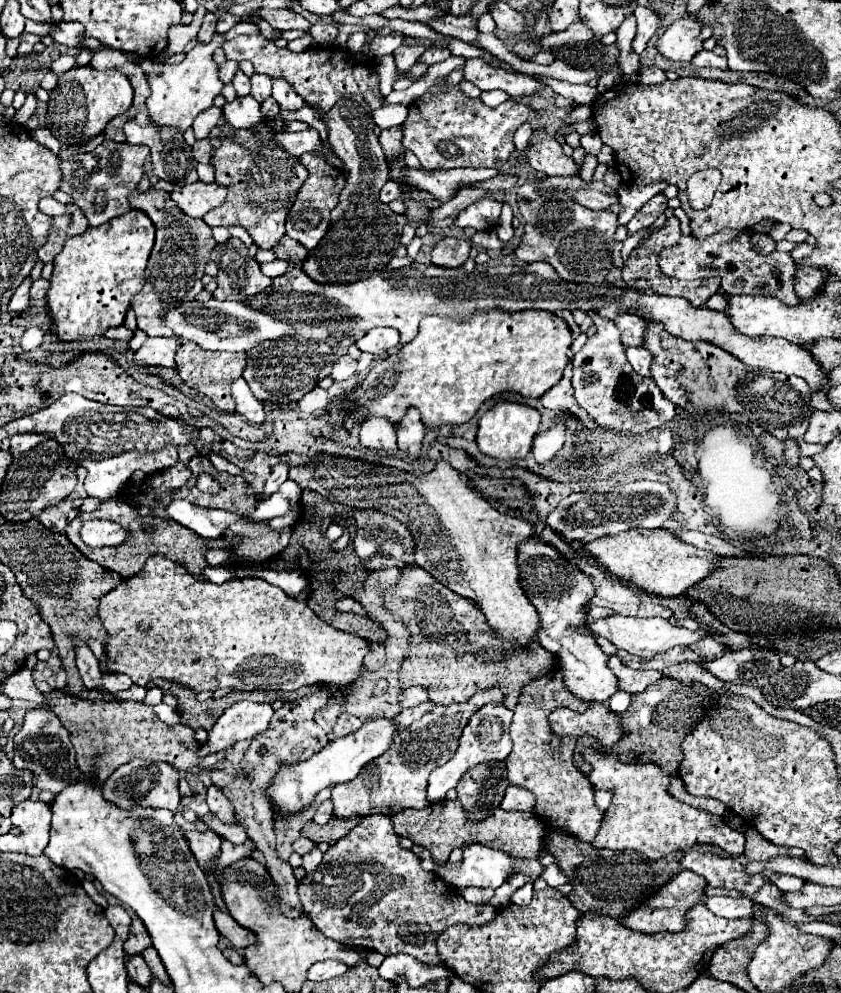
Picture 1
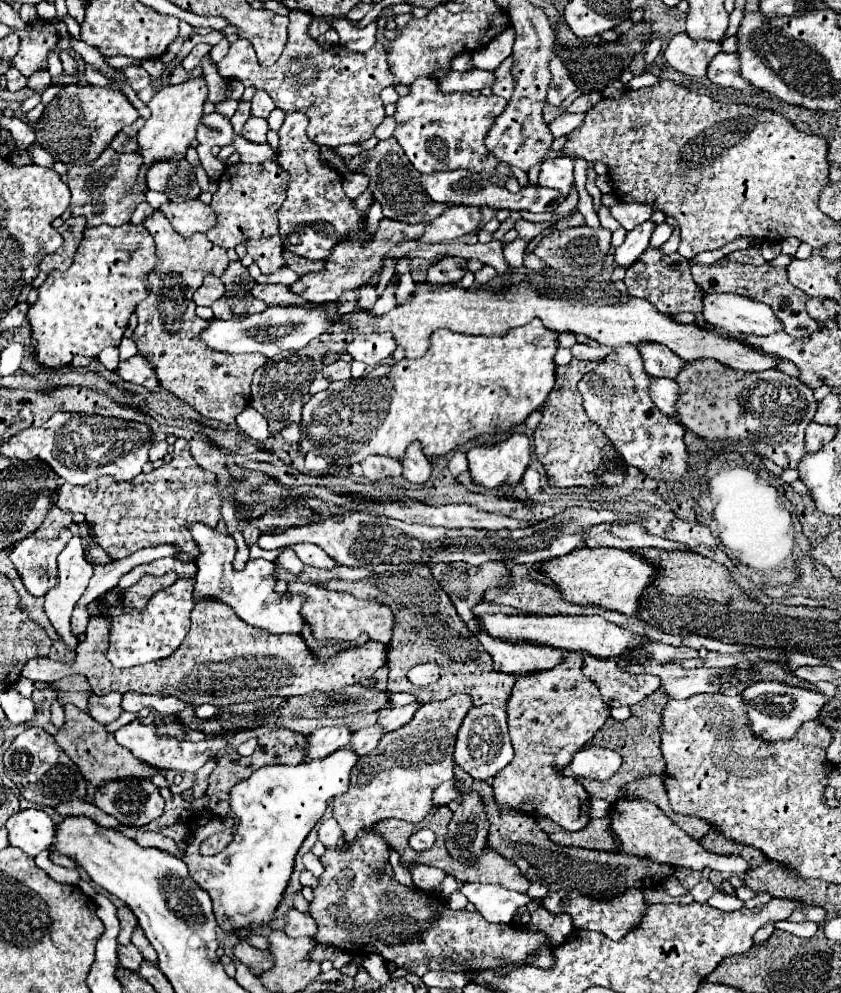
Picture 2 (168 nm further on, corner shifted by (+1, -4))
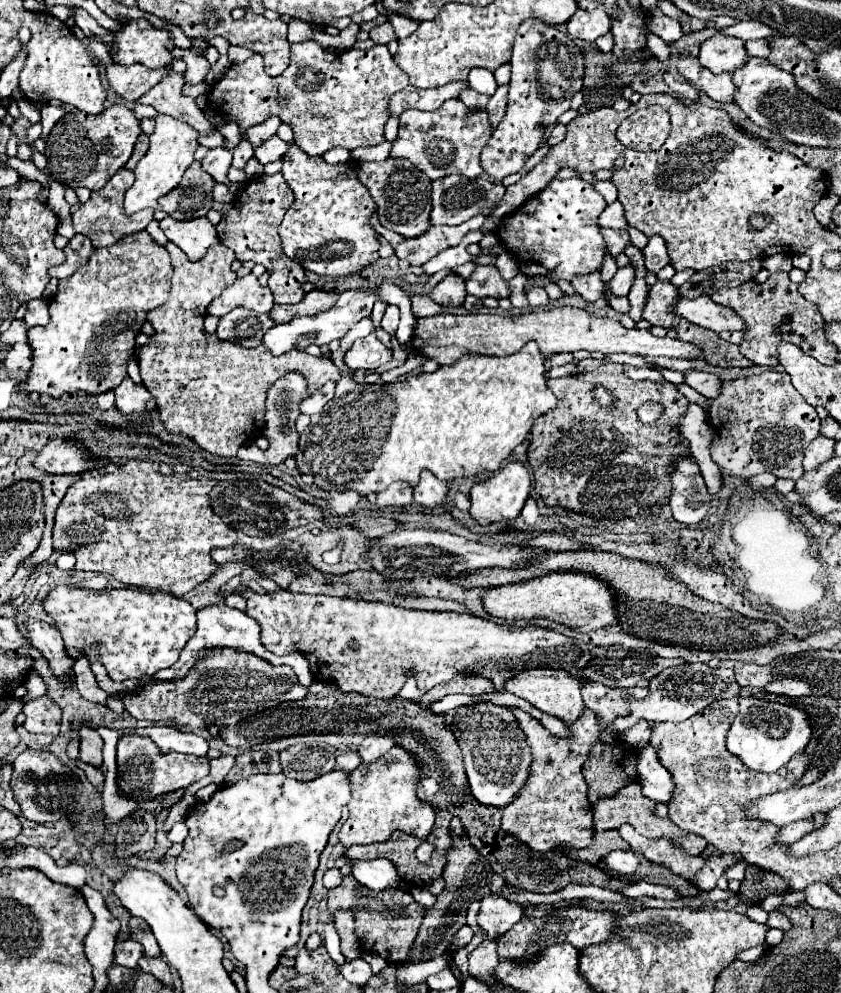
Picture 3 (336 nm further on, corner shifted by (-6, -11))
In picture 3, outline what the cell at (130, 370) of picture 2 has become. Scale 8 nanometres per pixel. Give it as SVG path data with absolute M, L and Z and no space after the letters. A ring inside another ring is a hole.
M124 377L124 381L114 389L114 393L116 393L116 407L126 415L156 407L156 399L152 397L152 393L142 383L134 383L130 377Z

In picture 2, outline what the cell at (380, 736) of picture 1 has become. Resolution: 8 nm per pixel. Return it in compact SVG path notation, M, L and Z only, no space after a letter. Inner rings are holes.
M341 748L327 758L297 766L279 764L259 768L229 790L227 816L215 816L213 812L189 814L189 840L181 860L187 864L189 876L211 896L213 914L225 934L265 926L273 920L283 892L289 886L295 854L323 816L327 802L347 792L349 772L355 762L357 756L349 748ZM231 826L239 826L239 830L223 852L215 856L199 854L199 846L207 836Z

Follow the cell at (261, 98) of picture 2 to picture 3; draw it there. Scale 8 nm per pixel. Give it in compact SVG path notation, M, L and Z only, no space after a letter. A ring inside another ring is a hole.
M268 117L266 121L262 121L262 123L258 123L258 125L250 127L250 129L246 129L246 131L244 131L244 137L246 137L254 147L258 147L258 143L262 143L264 139L268 139L270 135L274 135L274 133L278 131L280 123L282 123L282 121L278 121L278 117Z

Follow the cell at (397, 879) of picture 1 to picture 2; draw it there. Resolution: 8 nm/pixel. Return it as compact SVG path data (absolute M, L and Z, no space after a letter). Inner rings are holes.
M371 828L359 832L347 850L327 850L319 858L325 872L313 890L309 912L319 930L315 940L337 946L353 958L379 954L385 962L407 968L417 976L429 970L477 972L493 970L499 964L527 964L553 968L555 946L541 932L521 930L511 924L491 924L479 912L449 910L439 896L423 894L419 888L407 888L393 878L389 864L389 846ZM439 912L439 918L433 914Z

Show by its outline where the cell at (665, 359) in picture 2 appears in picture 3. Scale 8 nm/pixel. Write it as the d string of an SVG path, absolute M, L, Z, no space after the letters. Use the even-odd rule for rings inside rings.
M688 369L682 373L686 379L686 385L690 385L692 389L696 389L698 393L702 393L704 397L714 397L720 391L720 379L712 373L704 373L704 371L696 371L696 369Z

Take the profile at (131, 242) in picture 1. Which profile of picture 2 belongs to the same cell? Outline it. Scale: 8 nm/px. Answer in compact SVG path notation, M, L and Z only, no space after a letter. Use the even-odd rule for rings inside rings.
M141 224L85 228L83 240L77 248L71 268L65 272L59 270L51 272L49 278L39 288L37 302L27 312L31 324L31 338L37 342L35 362L43 368L57 370L63 366L71 366L77 354L85 358L99 358L103 348L119 346L129 316L135 312L135 306L149 294L147 276L155 270L155 266L157 266L155 242L153 236Z

